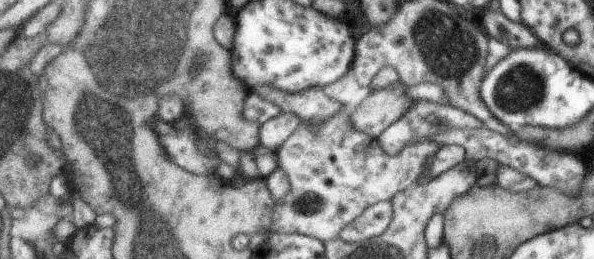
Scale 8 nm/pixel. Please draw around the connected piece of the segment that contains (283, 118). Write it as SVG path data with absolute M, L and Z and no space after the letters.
M280 113L276 118L270 119L261 125L259 144L277 153L282 143L299 127L301 120L289 113Z

